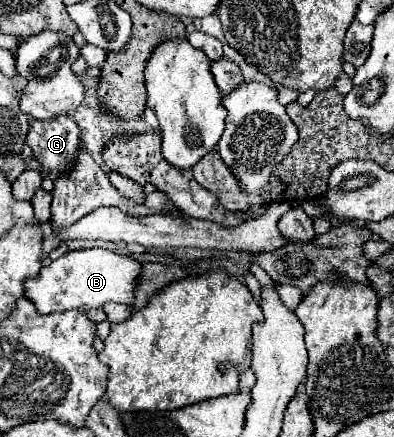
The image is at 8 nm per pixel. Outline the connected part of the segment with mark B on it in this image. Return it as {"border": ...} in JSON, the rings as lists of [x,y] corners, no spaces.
{"border":[[[83,248],[83,250],[73,250],[73,252],[67,252],[63,258],[57,258],[51,266],[41,268],[39,278],[27,280],[25,282],[25,296],[31,298],[31,302],[35,302],[37,310],[41,314],[65,312],[65,310],[73,310],[73,308],[83,308],[83,310],[103,308],[107,302],[131,304],[135,300],[135,290],[137,290],[141,272],[143,272],[143,266],[141,266],[139,260],[135,260],[131,256],[117,254],[117,252],[109,250],[109,248]]]}

